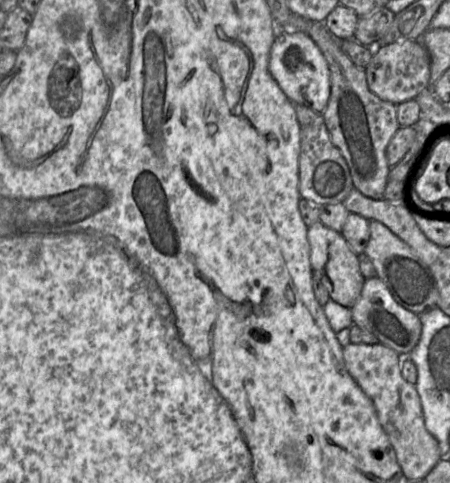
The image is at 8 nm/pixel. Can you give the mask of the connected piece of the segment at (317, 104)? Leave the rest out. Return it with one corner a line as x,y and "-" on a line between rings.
277,31
271,46
268,69
281,90
293,104
323,113
330,98
330,69
327,60
307,33

